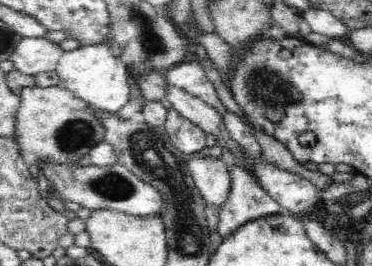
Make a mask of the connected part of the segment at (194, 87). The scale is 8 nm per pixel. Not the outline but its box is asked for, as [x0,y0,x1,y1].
[165,57,226,117]

